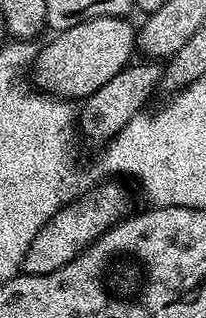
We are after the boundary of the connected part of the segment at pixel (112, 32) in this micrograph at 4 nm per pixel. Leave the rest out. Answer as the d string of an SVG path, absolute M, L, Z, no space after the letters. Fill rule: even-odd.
M99 16L95 20L83 20L75 24L75 28L58 30L52 35L53 39L44 47L37 51L37 57L33 59L31 67L31 82L36 89L52 94L62 100L84 100L90 94L94 94L111 76L115 76L119 71L130 65L135 54L137 43L137 30L129 23L128 17L116 18L115 16Z

